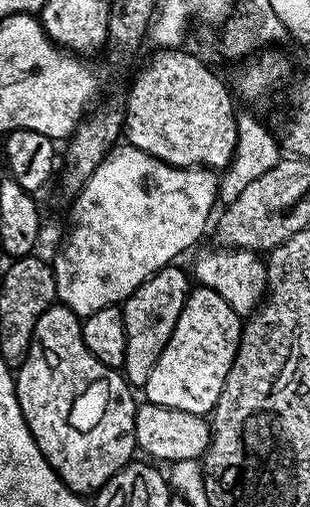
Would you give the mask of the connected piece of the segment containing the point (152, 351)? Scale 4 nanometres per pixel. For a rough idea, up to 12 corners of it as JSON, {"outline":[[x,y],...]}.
{"outline":[[163,267],[122,304],[122,374],[143,389],[188,297]]}

